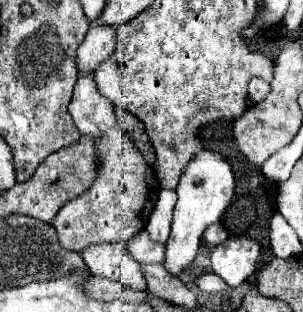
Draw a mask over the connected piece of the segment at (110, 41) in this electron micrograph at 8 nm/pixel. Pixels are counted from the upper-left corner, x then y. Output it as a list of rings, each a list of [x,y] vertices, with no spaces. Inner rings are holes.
[[[92,23],[86,39],[78,47],[78,73],[96,71],[102,59],[108,59],[116,47],[116,27],[108,27],[104,23]]]

